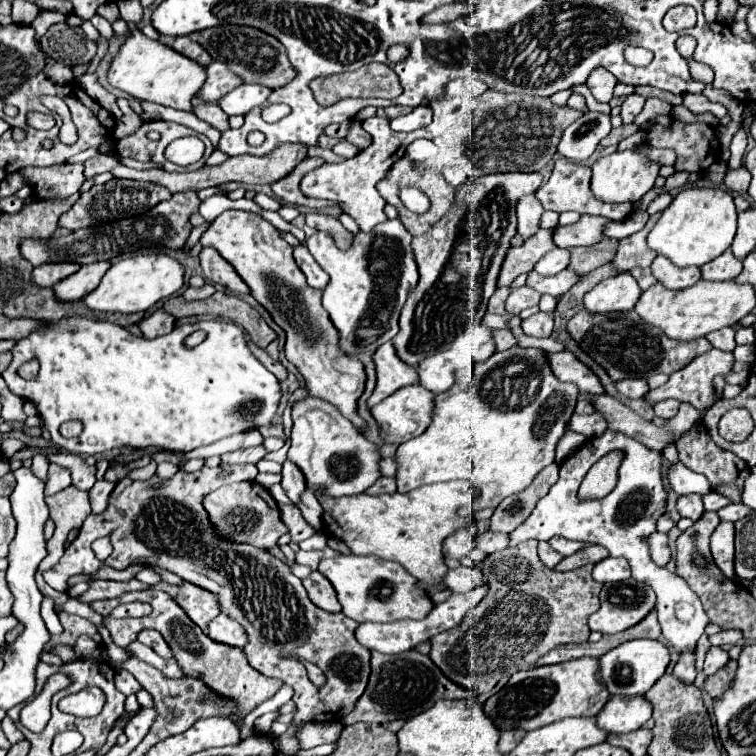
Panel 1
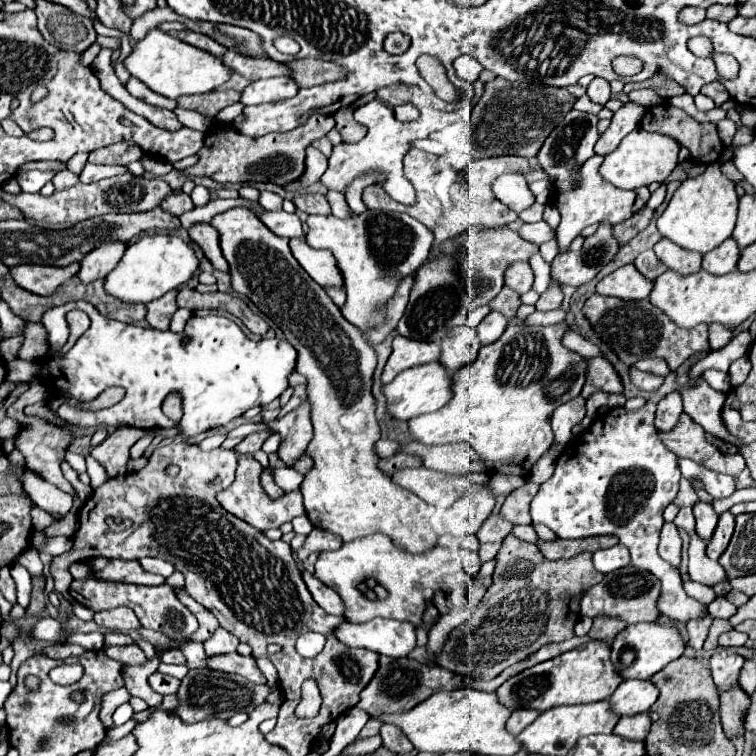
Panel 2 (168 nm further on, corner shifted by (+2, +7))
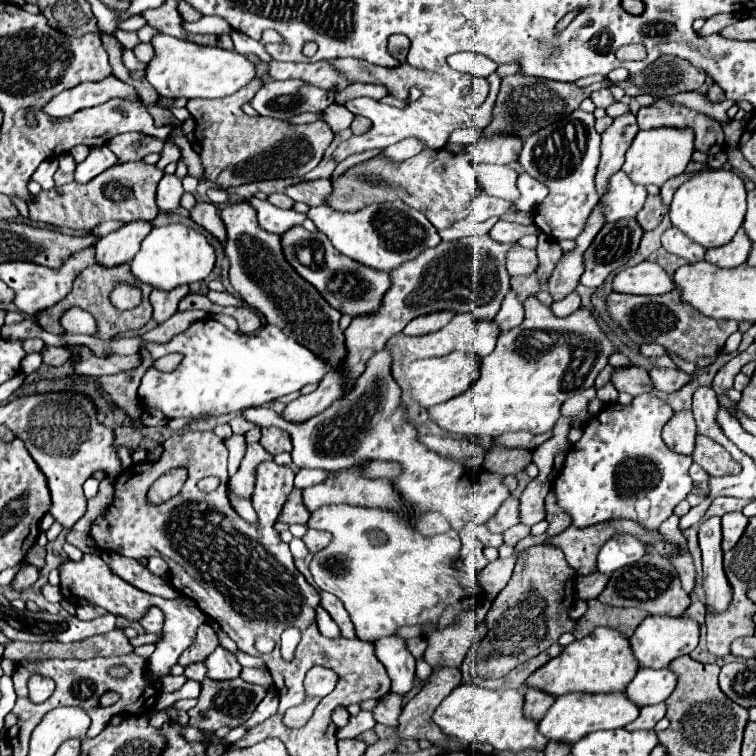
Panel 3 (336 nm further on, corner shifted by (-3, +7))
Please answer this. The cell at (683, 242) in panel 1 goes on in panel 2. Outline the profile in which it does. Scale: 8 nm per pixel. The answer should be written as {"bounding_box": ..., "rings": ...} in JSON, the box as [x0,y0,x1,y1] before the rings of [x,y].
{"bounding_box":[657,163,739,253],"rings":[[[711,163],[703,175],[685,179],[679,185],[667,209],[659,215],[657,229],[663,237],[671,239],[679,247],[707,253],[731,237],[737,219],[737,199],[739,197],[735,193],[735,183],[721,173],[719,163]]]}

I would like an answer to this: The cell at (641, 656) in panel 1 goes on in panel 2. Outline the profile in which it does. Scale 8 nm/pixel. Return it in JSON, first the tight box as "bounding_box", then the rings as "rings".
{"bounding_box":[611,623,685,679],"rings":[[[637,623],[627,625],[611,643],[611,661],[623,679],[651,679],[685,651],[685,641],[673,623]]]}

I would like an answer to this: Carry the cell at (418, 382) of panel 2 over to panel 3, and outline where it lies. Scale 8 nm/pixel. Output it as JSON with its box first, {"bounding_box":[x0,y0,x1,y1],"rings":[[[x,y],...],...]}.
{"bounding_box":[406,351,478,409],"rings":[[[454,351],[452,355],[444,355],[444,357],[436,357],[436,359],[420,359],[414,361],[408,371],[406,371],[406,381],[412,387],[412,399],[422,405],[424,409],[430,409],[434,405],[440,405],[460,393],[464,393],[472,381],[478,379],[478,357],[476,355],[468,355],[468,353],[460,353]]]}

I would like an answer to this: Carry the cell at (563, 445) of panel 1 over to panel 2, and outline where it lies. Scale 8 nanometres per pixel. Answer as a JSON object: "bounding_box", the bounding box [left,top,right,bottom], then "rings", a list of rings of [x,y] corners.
{"bounding_box":[572,391,625,436],"rings":[[[597,391],[593,393],[589,399],[586,401],[586,415],[581,421],[572,429],[572,434],[574,436],[581,435],[585,429],[589,428],[589,425],[595,421],[597,416],[597,409],[599,407],[621,407],[625,405],[625,397],[623,395],[613,395],[613,393],[605,393],[605,391]]]}

